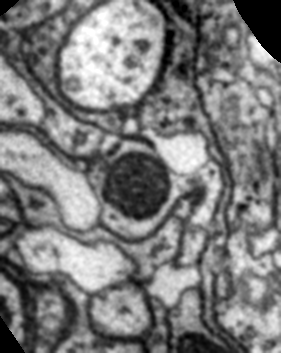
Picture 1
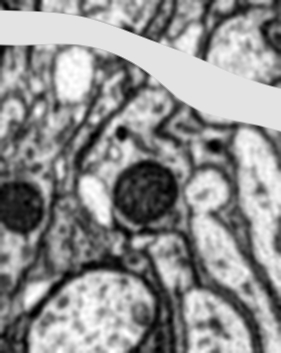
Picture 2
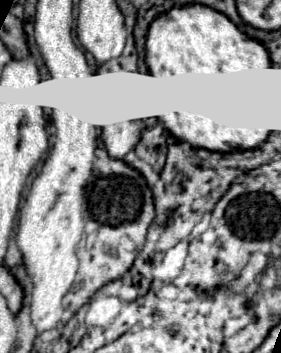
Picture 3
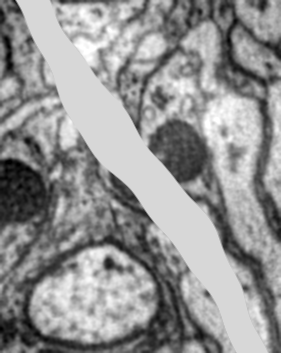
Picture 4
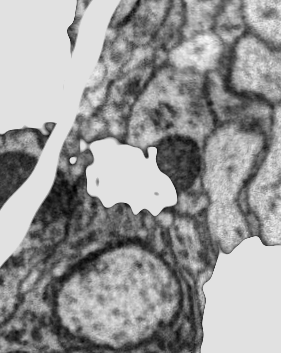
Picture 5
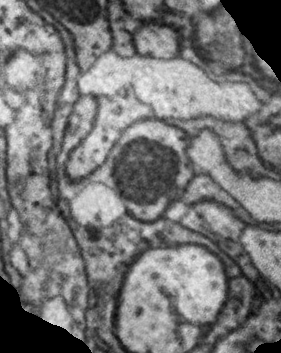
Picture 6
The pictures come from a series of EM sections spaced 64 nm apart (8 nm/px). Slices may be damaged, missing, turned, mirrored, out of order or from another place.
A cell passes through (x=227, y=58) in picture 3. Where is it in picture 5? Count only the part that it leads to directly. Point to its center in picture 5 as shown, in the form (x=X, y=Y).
(x=120, y=297)

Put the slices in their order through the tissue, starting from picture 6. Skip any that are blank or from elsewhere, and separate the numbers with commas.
6, 1, 2, 5, 4, 3

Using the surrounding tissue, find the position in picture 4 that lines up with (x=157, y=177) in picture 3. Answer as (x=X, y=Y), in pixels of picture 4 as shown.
(x=116, y=204)

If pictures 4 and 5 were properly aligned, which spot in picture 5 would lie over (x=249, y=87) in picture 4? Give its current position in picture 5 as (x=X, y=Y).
(x=261, y=102)

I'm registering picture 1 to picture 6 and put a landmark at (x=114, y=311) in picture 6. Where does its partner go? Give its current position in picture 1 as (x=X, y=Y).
(x=171, y=43)

